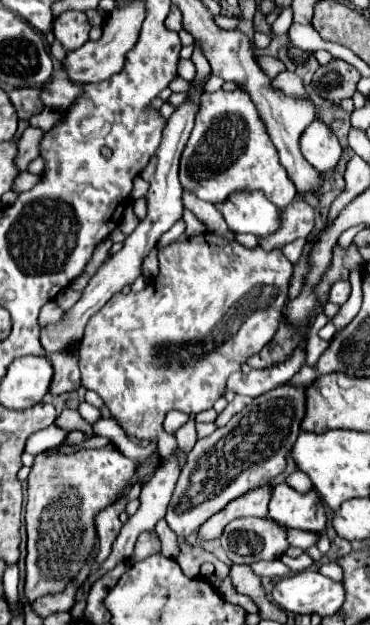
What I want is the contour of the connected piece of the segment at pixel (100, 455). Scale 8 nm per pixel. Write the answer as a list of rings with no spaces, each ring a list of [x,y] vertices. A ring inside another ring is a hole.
[[[114,445],[102,449],[82,449],[70,457],[36,455],[28,477],[28,555],[26,555],[26,585],[28,601],[44,593],[60,593],[72,579],[72,573],[84,565],[88,549],[96,545],[94,515],[114,503],[128,485],[136,465],[124,457]]]

